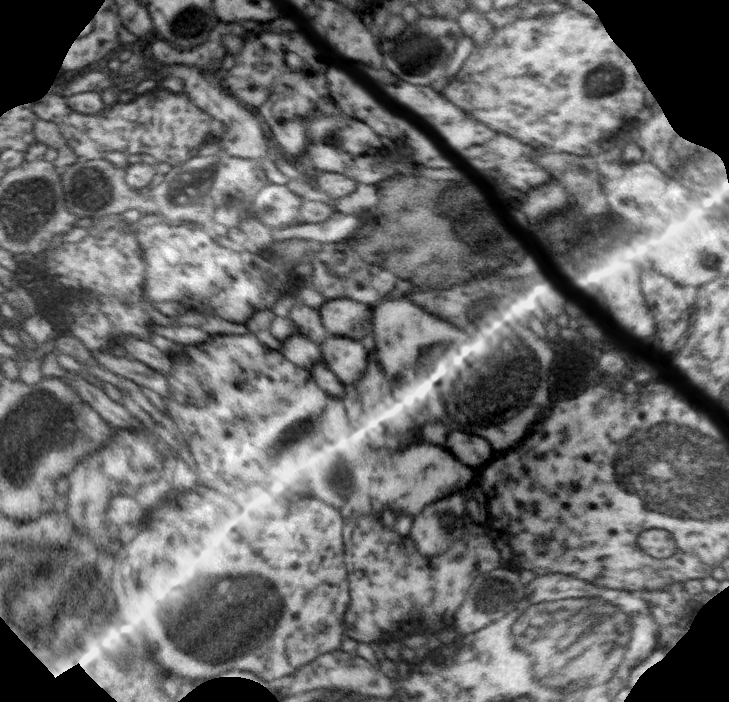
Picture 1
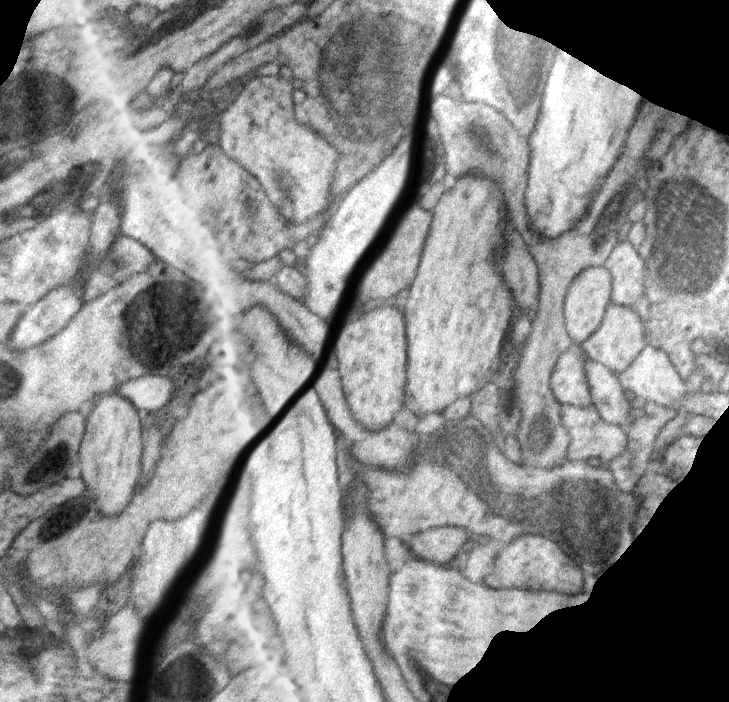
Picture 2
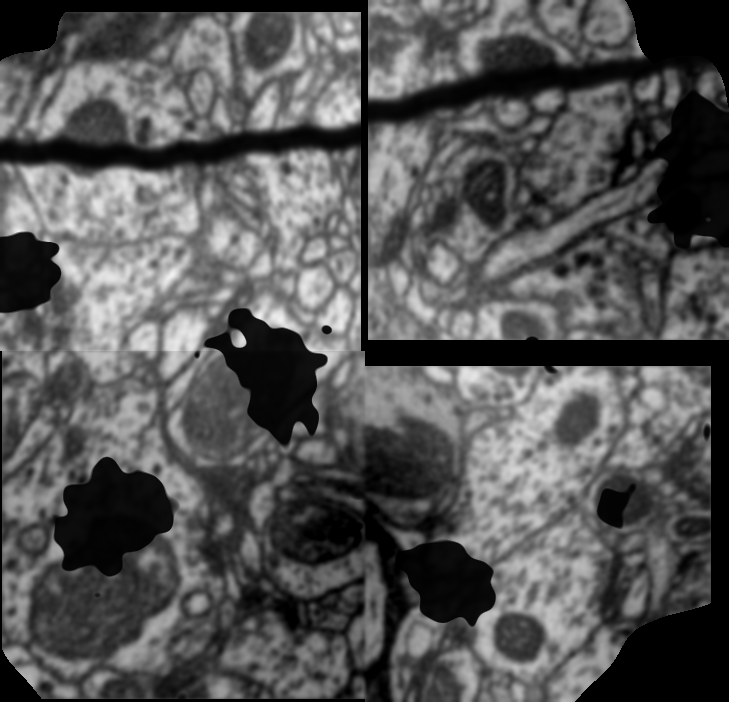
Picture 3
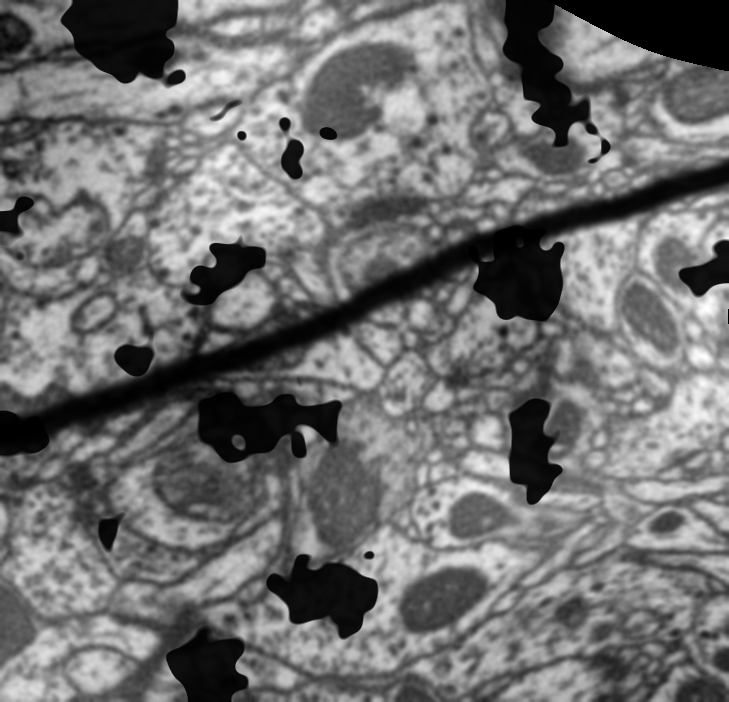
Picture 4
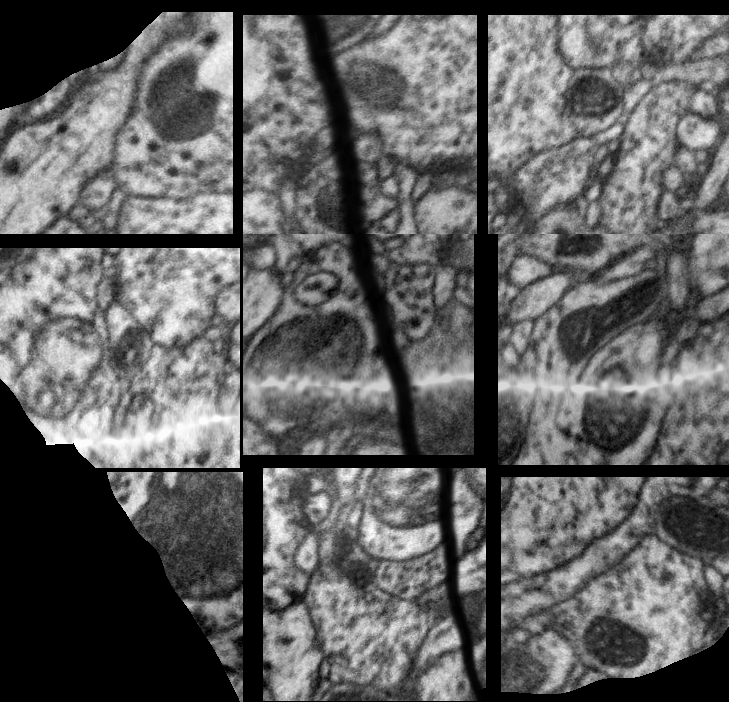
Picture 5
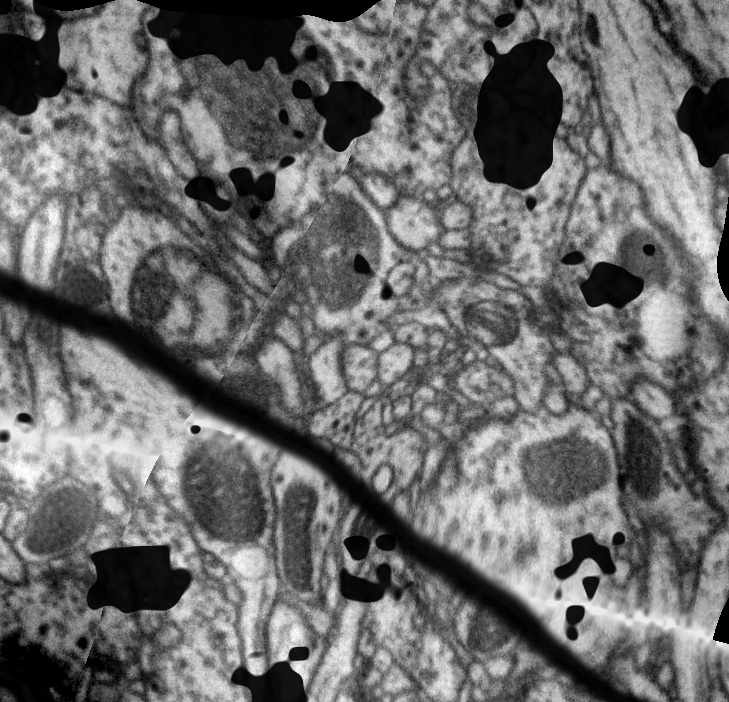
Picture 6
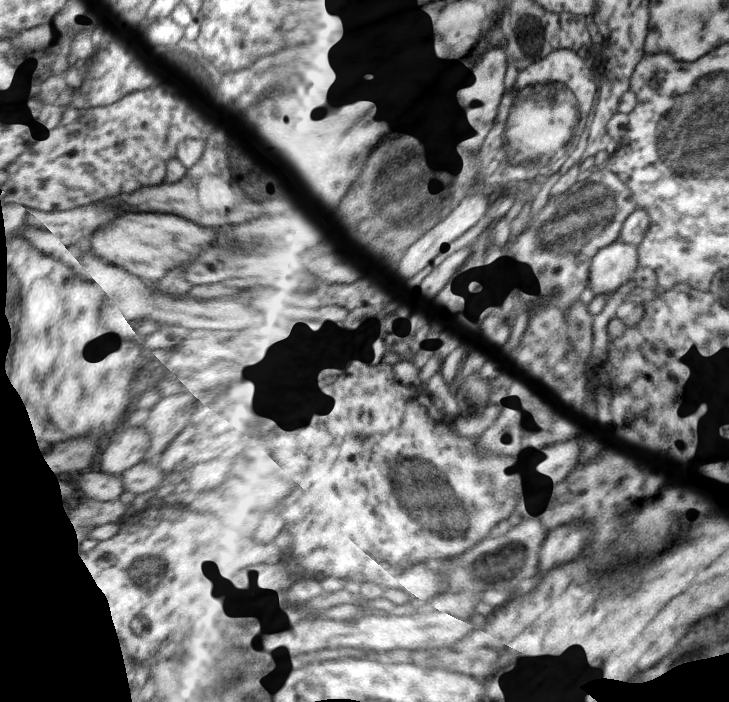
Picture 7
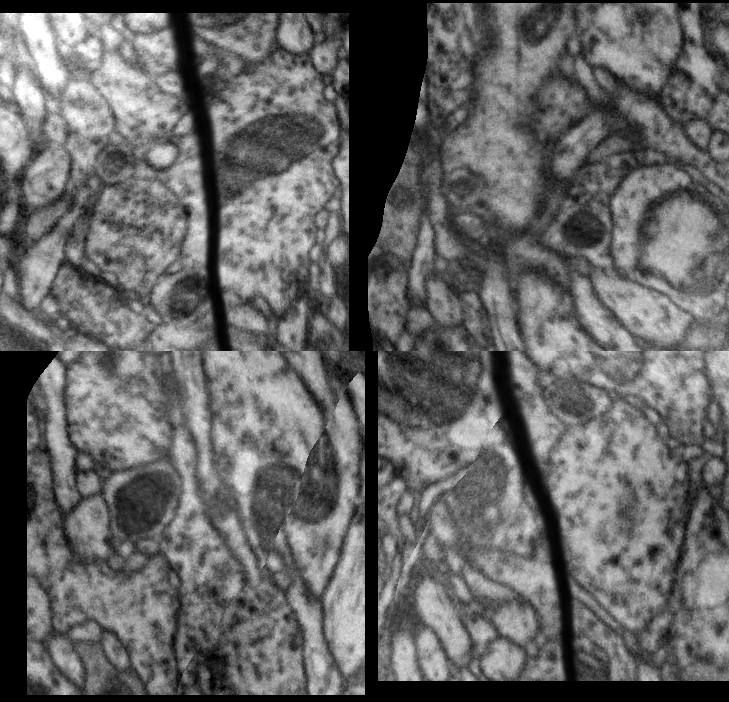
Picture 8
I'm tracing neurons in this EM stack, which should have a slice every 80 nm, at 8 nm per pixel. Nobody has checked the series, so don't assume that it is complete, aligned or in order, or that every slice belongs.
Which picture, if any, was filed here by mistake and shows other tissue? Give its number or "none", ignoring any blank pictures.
2

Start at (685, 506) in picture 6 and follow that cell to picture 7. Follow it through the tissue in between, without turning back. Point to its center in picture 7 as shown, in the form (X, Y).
(502, 562)

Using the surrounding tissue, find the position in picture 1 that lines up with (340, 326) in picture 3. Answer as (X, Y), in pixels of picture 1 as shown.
(368, 306)

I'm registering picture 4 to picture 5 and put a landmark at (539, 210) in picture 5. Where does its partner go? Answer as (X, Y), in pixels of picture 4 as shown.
(558, 388)

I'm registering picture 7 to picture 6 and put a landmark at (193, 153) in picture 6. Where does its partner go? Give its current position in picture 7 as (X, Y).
(638, 107)

